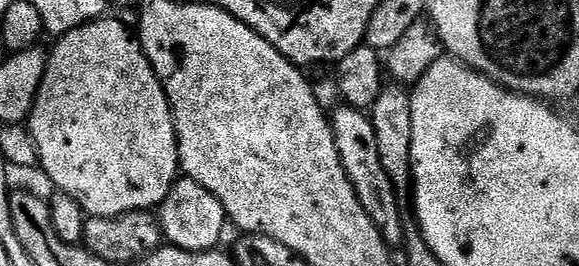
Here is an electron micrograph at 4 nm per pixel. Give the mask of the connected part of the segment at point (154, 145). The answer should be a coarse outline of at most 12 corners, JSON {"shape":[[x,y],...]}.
{"shape":[[129,25],[51,49],[26,121],[89,217],[159,209],[182,172]]}

